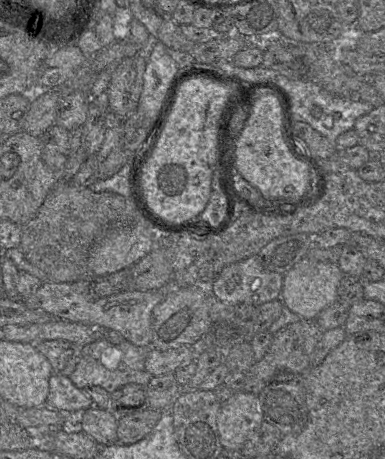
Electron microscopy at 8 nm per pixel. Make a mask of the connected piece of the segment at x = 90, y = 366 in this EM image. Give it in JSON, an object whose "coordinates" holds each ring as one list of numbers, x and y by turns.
{"coordinates":[[98,338,82,346,79,362,69,378,79,389,100,386,110,394,129,383,146,387,153,377,145,368,147,351,147,347,136,346,127,340,120,344,112,344,104,338]]}

